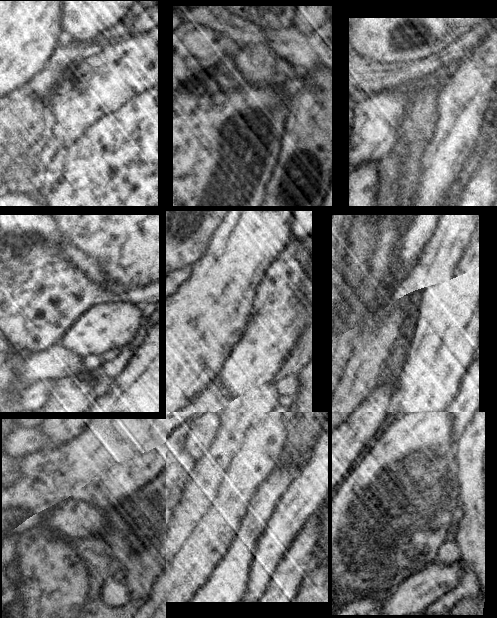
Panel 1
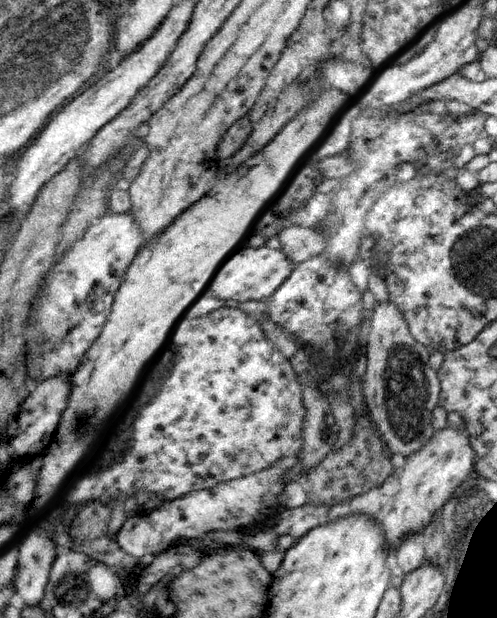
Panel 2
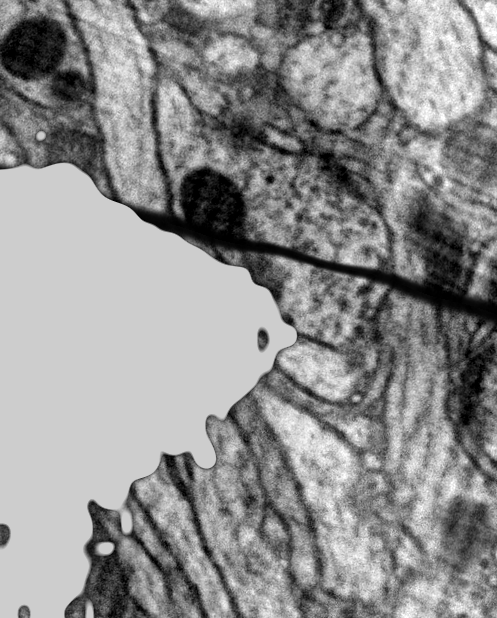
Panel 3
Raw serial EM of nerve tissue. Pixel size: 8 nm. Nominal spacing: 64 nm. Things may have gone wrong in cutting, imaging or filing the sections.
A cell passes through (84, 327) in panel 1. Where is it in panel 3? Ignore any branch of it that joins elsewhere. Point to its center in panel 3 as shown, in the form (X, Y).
(320, 371)

